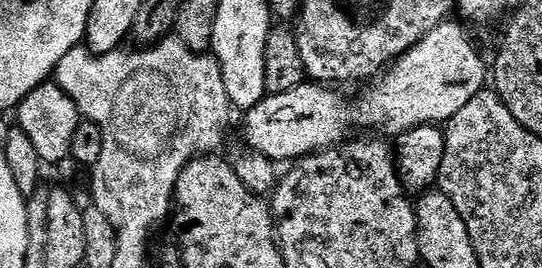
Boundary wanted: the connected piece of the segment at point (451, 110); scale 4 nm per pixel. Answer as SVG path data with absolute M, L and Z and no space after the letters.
M445 21L440 23L418 45L414 45L405 55L401 55L391 64L357 99L344 100L339 90L328 85L321 85L315 81L299 83L294 89L277 95L265 94L257 107L247 108L244 119L243 142L249 148L262 153L267 159L281 161L295 161L303 159L305 155L327 151L347 140L348 131L355 127L365 127L368 133L383 133L388 137L395 137L402 131L409 131L418 125L435 123L447 124L448 120L458 113L475 95L485 90L486 80L490 75L489 64L484 64L480 51L472 47L472 35L463 27L465 24Z

